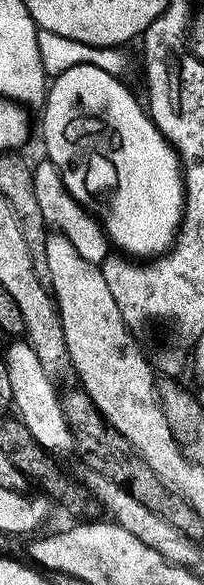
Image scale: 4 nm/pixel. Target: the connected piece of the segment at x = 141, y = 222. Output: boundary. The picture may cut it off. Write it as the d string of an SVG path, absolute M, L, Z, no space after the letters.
M79 65L56 76L43 108L45 151L49 154L48 162L59 169L70 197L90 212L105 214L103 230L110 244L134 260L152 261L169 254L181 234L181 223L185 220L185 180L181 161L162 128L149 120L140 101L124 85L122 80L111 77L111 73L103 73L103 69L91 65Z

